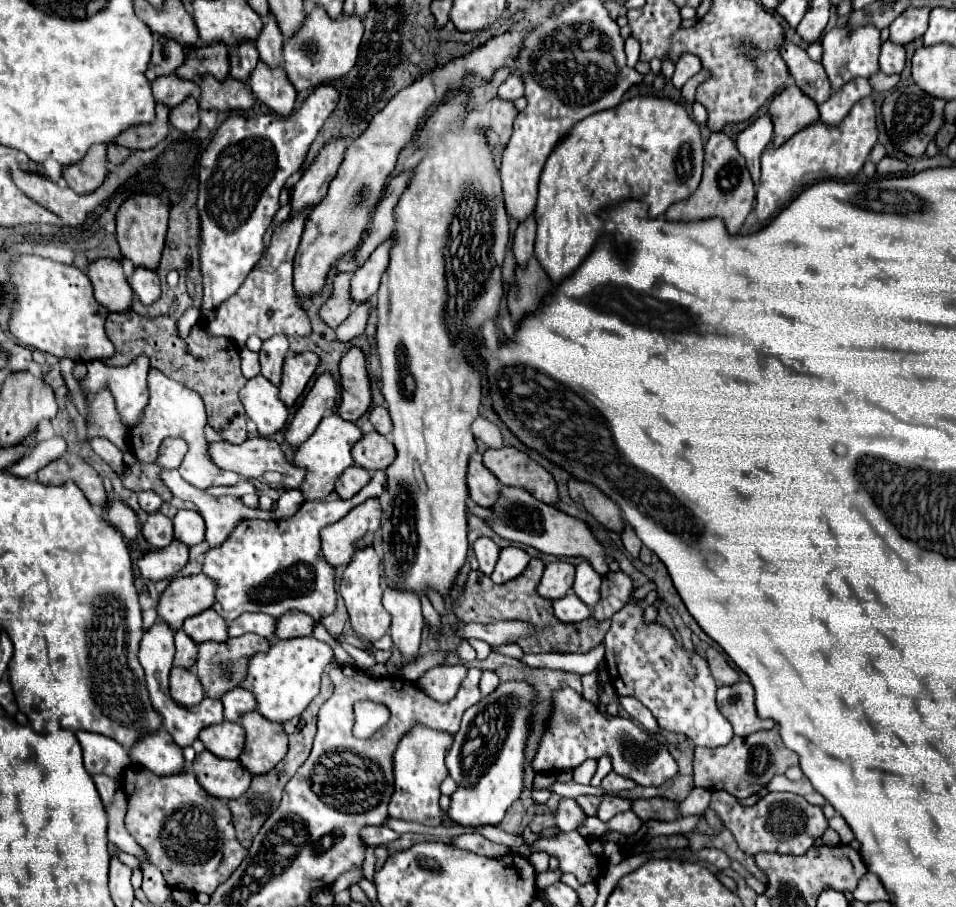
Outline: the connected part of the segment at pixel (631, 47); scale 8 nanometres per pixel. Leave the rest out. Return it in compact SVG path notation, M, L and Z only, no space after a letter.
M630 37L628 41L626 41L626 55L628 55L628 67L636 67L636 63L638 63L638 43Z

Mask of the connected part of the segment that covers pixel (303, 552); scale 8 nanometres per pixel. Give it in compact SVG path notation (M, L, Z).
M377 470L374 479L352 499L304 501L288 519L244 519L220 547L208 549L204 559L202 573L218 583L216 601L224 607L222 617L232 621L246 611L262 611L280 617L292 609L310 615L314 621L330 615L336 609L336 569L322 555L320 531L342 519L368 497L380 497L386 491L386 473Z

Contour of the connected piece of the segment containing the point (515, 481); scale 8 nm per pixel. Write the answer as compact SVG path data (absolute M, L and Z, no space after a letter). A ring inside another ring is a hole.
M516 447L488 449L484 453L484 465L498 477L502 485L520 487L548 505L558 501L554 477Z

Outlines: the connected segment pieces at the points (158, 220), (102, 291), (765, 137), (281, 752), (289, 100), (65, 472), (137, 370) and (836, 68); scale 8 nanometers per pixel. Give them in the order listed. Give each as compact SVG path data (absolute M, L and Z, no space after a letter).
M134 195L122 203L116 215L116 233L120 251L126 259L130 259L136 267L156 271L168 233L168 207L164 207L154 195Z
M98 259L90 263L88 277L94 285L96 301L110 313L124 313L132 309L134 291L122 275L120 261Z
M762 115L750 127L746 127L736 139L736 147L740 155L746 159L746 167L754 183L758 183L760 179L760 155L772 141L772 133L774 133L774 125L770 115Z
M252 711L242 715L240 725L246 731L246 747L240 755L240 763L252 775L262 775L284 759L288 751L288 737L280 723L272 723L258 711Z
M260 61L256 71L252 71L250 81L248 81L252 93L256 95L258 101L268 105L276 115L288 117L294 111L296 105L296 91L288 83L284 69L268 69Z
M66 453L60 459L48 463L38 471L38 481L44 485L62 485L66 481L74 481L98 511L108 507L108 495L104 491L102 477L78 455Z
M138 357L138 359L134 359L132 363L128 363L124 367L110 367L110 365L100 363L100 361L90 361L90 363L86 363L86 369L88 369L88 373L86 373L84 381L82 381L84 391L96 395L102 389L108 389L112 393L114 401L116 401L116 411L120 415L122 425L126 429L134 429L140 423L140 419L144 415L144 409L148 405L148 399L150 399L148 381L146 381L150 365L146 363L146 357Z
M844 27L832 29L824 35L822 47L824 47L822 65L828 73L832 91L838 91L844 83L848 83L856 77L866 77L868 79L868 77L872 77L880 71L878 55L880 55L882 41L880 41L880 31L876 27L862 27L862 29L856 29L856 31L848 31Z

